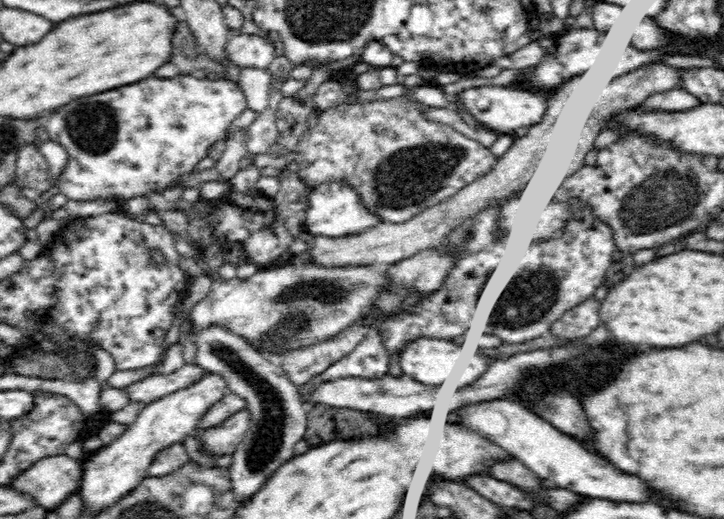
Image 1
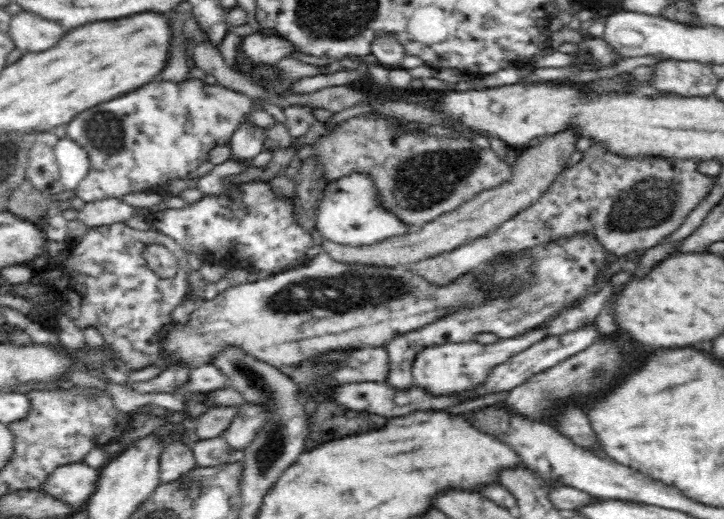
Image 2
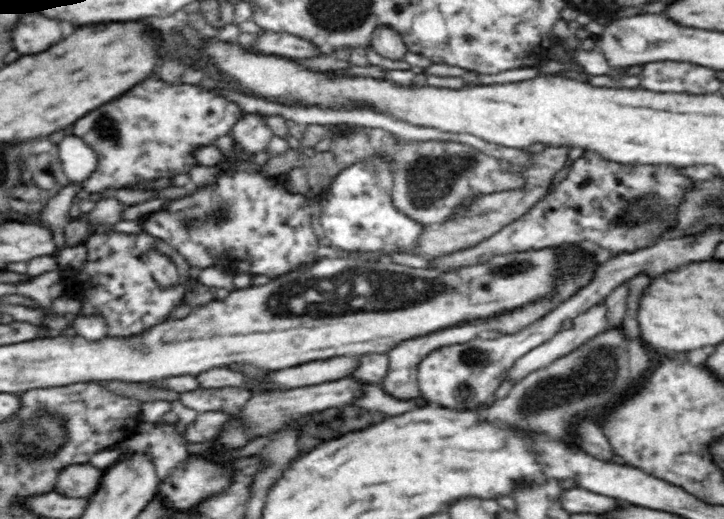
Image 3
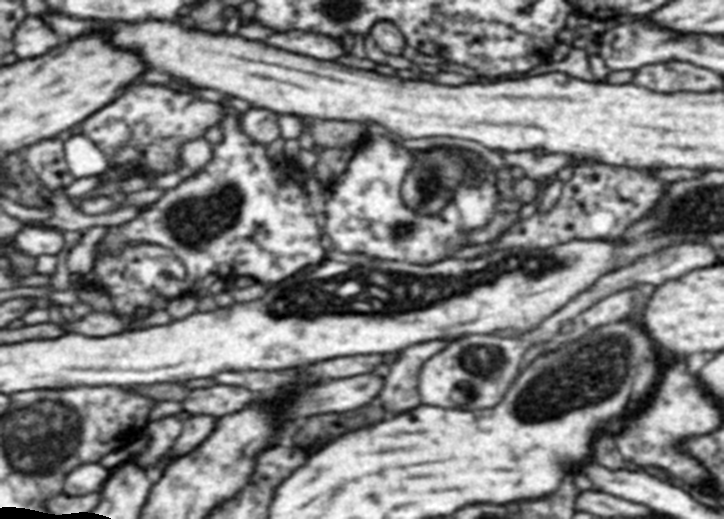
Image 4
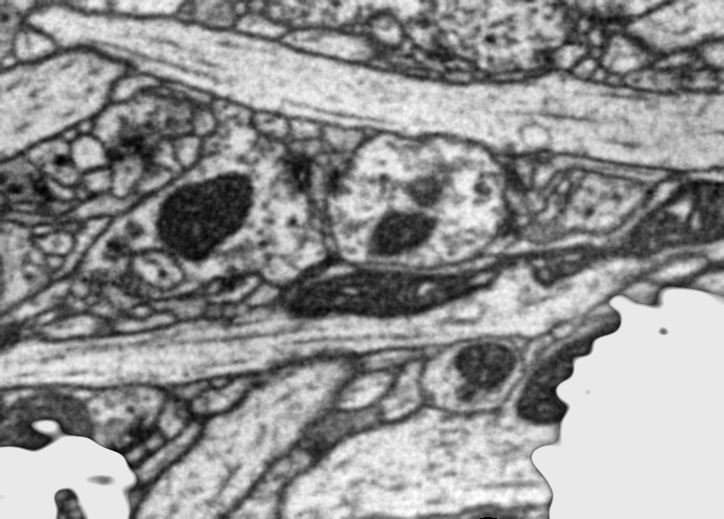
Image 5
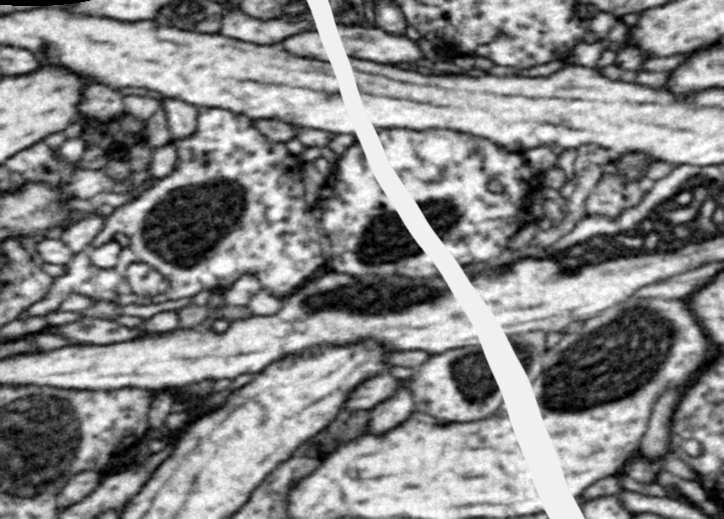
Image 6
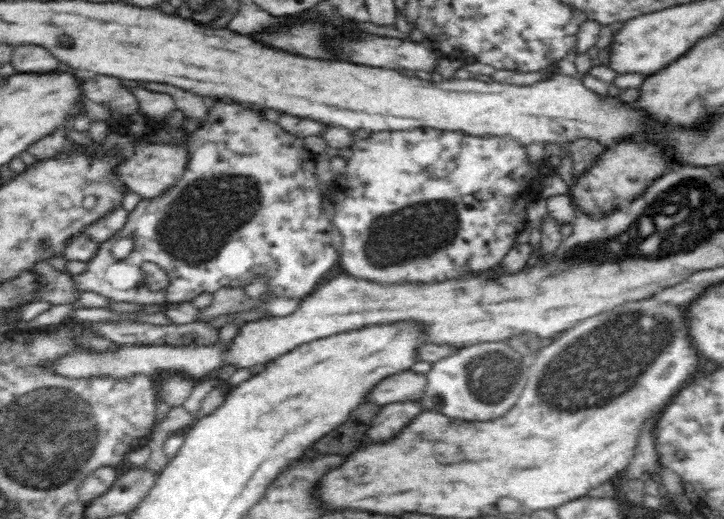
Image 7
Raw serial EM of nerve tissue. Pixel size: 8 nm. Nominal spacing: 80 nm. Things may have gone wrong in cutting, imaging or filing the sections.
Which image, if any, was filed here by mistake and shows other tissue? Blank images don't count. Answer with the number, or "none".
none

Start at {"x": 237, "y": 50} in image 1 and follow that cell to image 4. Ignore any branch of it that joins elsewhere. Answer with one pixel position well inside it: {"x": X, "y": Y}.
{"x": 304, "y": 43}

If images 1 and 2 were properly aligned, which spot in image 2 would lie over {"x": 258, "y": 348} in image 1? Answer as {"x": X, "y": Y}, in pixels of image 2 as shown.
{"x": 263, "y": 350}

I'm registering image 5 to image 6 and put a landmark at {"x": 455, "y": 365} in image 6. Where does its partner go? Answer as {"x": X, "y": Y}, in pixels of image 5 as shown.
{"x": 464, "y": 361}

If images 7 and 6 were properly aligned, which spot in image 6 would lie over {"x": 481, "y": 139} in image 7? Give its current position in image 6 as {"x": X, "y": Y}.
{"x": 489, "y": 135}

